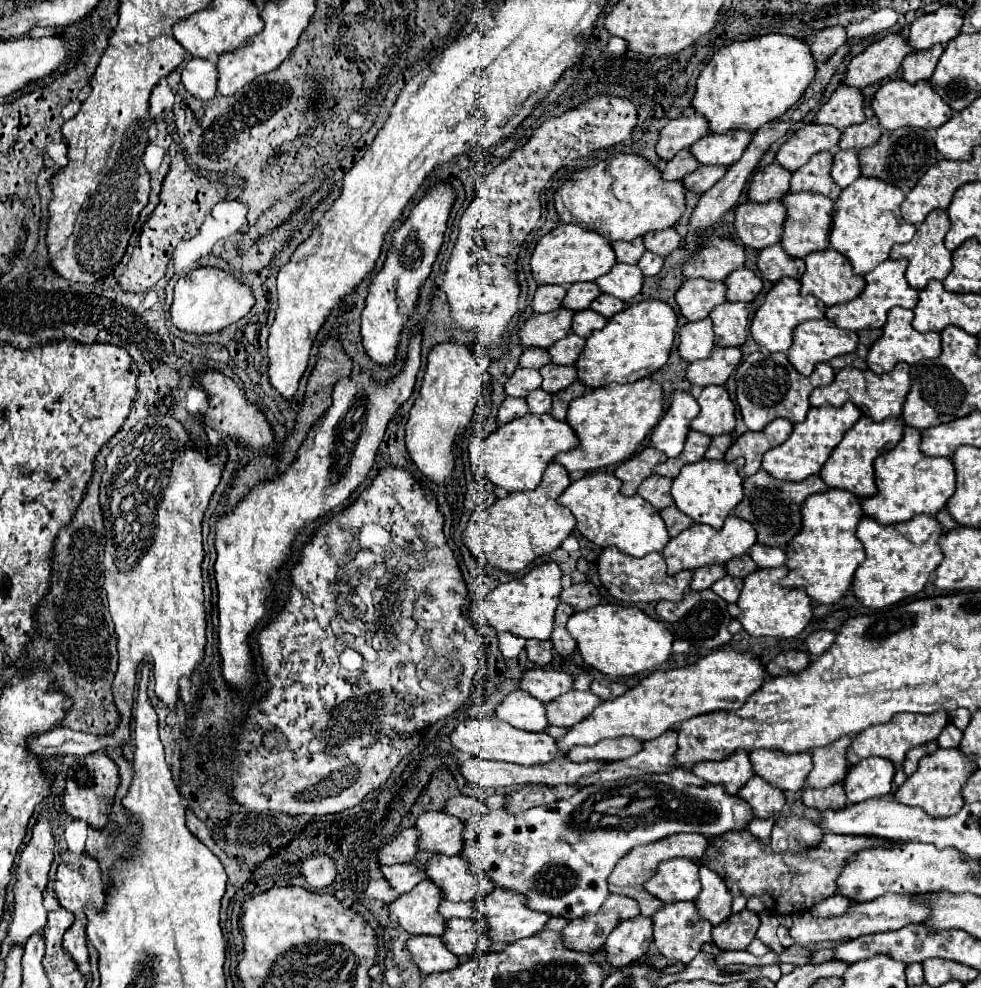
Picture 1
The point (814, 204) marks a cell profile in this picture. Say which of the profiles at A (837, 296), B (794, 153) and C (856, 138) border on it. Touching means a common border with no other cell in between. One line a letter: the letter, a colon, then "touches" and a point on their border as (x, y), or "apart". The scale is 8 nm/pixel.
A: touches (817, 251)
B: apart
C: apart

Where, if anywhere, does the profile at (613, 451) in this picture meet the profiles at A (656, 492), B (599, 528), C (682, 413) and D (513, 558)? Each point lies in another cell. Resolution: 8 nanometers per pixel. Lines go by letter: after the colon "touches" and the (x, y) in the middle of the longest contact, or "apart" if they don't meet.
A: apart
B: touches (592, 471)
C: touches (658, 422)
D: touches (562, 465)

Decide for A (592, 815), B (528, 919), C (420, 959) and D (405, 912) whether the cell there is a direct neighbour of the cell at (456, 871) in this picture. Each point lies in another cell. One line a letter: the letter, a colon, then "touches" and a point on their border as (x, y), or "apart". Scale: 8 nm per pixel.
A: touches (476, 873)
B: touches (484, 894)
C: apart
D: touches (437, 886)

